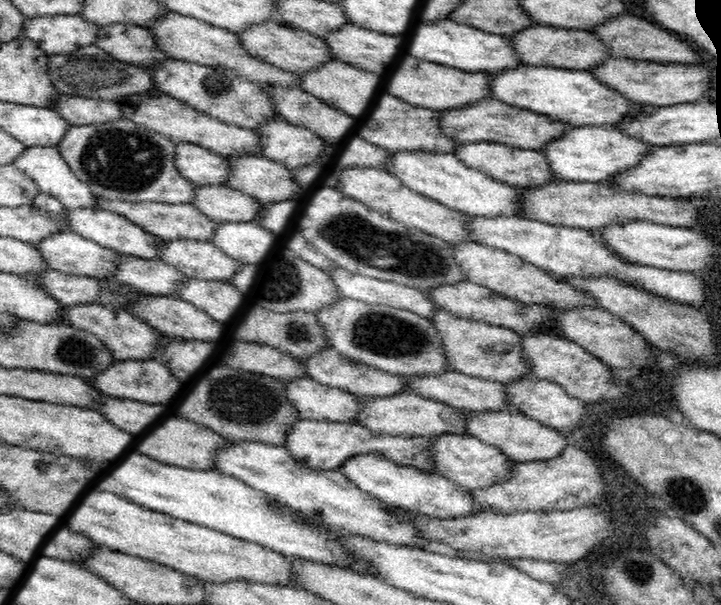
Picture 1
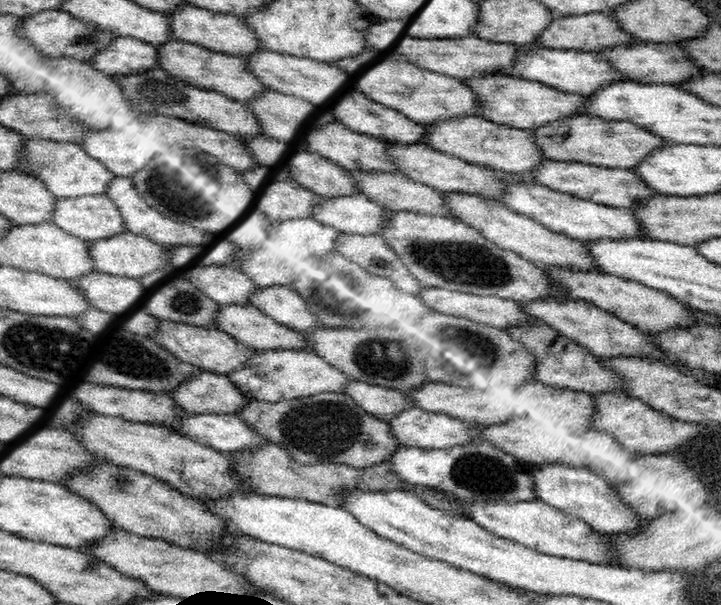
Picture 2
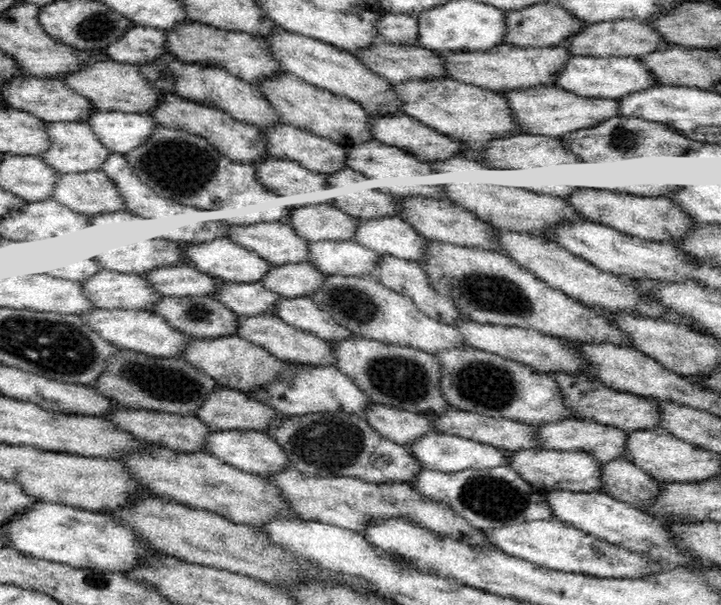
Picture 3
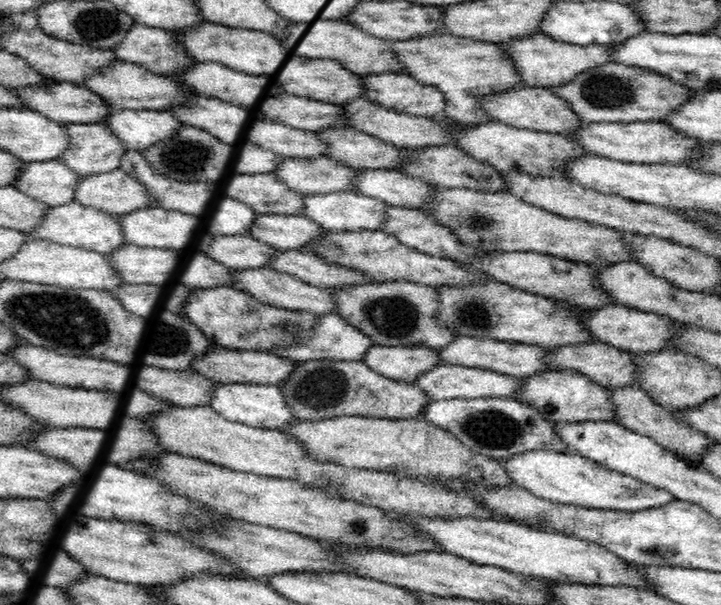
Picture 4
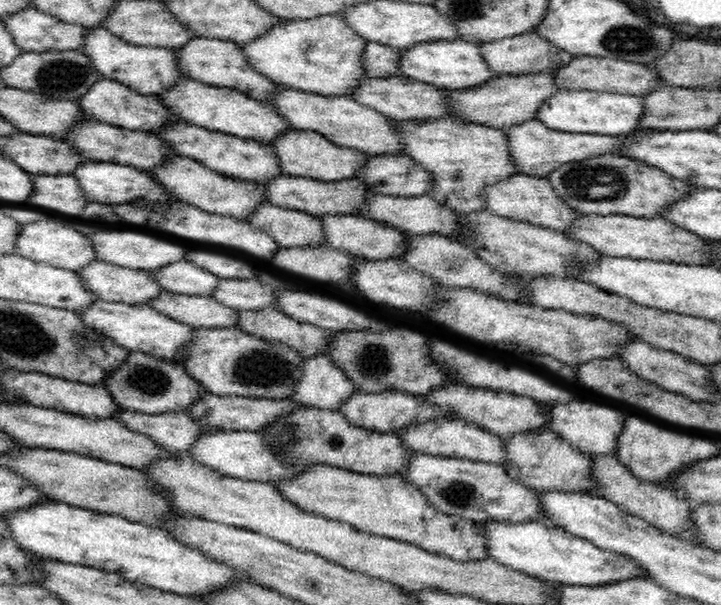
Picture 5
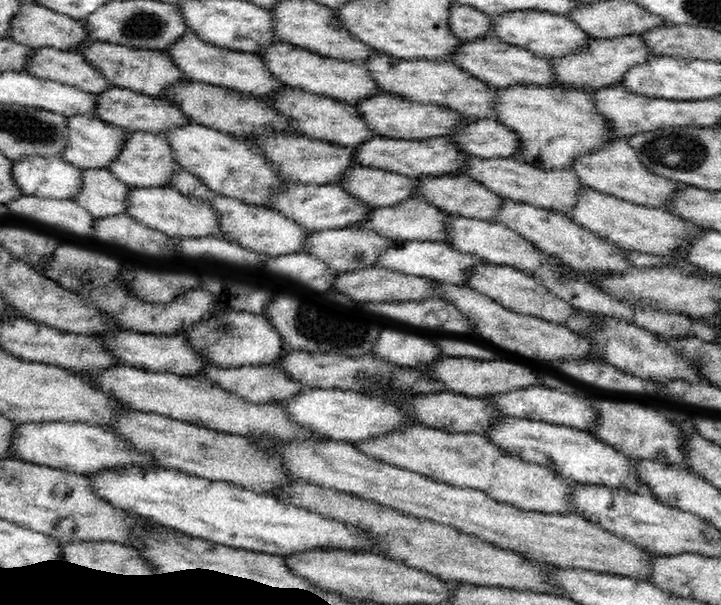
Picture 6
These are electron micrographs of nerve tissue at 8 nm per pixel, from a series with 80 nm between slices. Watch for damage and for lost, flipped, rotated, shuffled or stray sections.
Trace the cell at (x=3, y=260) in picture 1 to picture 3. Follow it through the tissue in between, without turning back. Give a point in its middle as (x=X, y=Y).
(x=112, y=291)

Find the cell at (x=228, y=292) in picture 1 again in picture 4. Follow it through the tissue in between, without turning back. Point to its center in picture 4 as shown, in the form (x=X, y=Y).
(x=310, y=268)

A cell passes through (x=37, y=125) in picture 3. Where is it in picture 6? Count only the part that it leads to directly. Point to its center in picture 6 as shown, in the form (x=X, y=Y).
(x=90, y=143)

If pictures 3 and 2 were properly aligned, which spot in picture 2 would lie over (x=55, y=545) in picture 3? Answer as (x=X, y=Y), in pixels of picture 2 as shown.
(x=52, y=527)

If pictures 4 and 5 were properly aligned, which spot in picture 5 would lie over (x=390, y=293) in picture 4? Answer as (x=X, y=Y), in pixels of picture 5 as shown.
(x=364, y=332)

